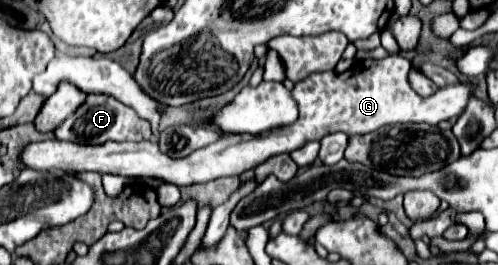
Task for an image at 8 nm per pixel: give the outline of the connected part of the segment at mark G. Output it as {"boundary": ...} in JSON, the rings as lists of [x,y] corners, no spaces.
{"boundary":[[[388,56],[384,60],[356,62],[344,74],[318,72],[298,82],[292,90],[298,102],[300,116],[294,124],[274,128],[264,134],[228,134],[208,148],[196,150],[186,158],[170,158],[160,152],[156,142],[106,142],[100,146],[84,146],[62,140],[34,142],[24,148],[20,162],[32,170],[62,170],[62,172],[98,172],[120,174],[126,178],[160,178],[176,186],[190,186],[198,182],[210,182],[220,176],[238,176],[250,168],[256,168],[264,160],[276,154],[294,152],[310,140],[320,140],[332,132],[344,132],[348,136],[368,134],[388,124],[400,122],[428,122],[438,124],[442,120],[458,118],[468,106],[468,100],[476,96],[476,82],[456,82],[440,88],[430,98],[420,98],[408,84],[410,62],[402,56]]]}

